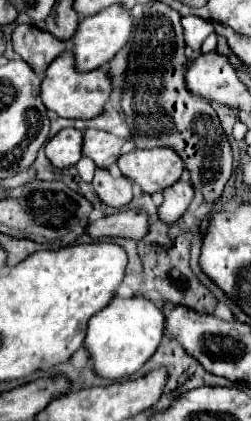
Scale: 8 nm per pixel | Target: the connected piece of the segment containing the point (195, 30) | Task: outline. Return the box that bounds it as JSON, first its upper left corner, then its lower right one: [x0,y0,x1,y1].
[181,16,213,52]

